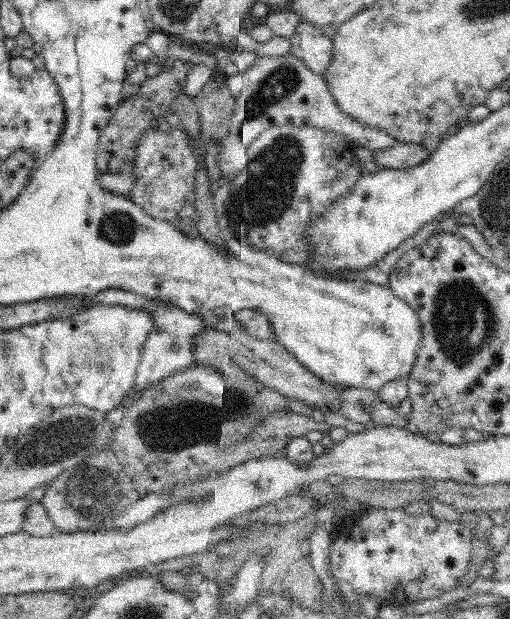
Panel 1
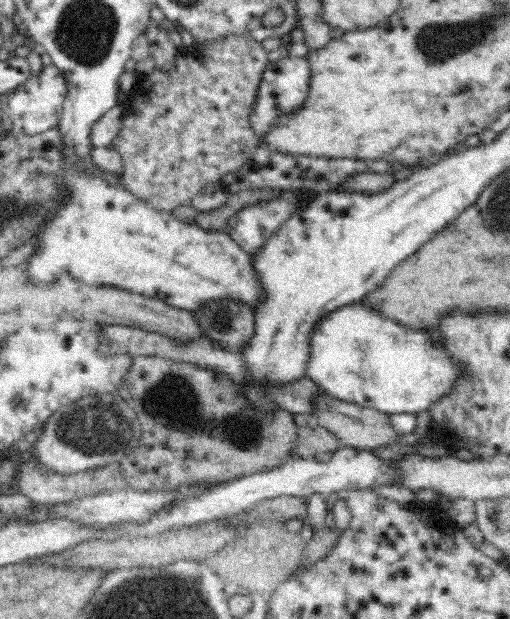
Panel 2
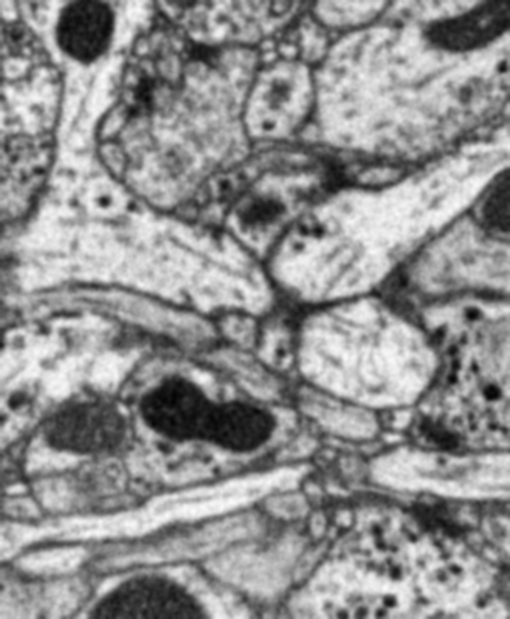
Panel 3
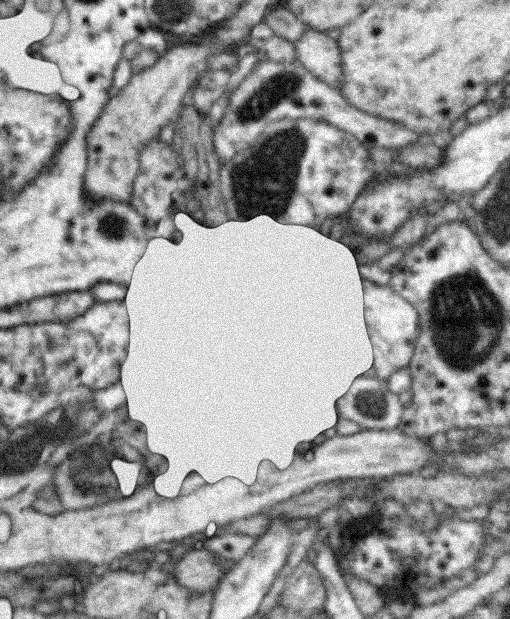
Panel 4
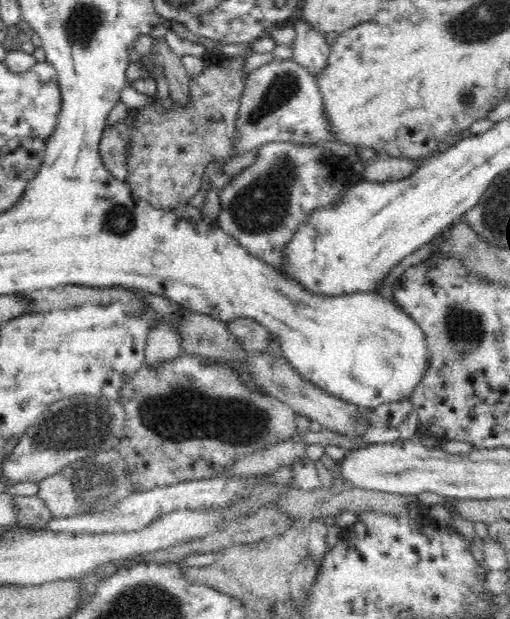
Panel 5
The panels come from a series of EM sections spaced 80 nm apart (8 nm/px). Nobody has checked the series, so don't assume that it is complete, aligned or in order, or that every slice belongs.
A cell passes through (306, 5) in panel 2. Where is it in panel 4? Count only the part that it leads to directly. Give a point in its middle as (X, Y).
(321, 56)

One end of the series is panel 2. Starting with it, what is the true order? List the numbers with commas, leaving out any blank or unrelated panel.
2, 3, 5, 1, 4

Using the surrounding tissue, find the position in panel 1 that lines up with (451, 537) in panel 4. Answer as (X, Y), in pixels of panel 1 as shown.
(447, 538)

